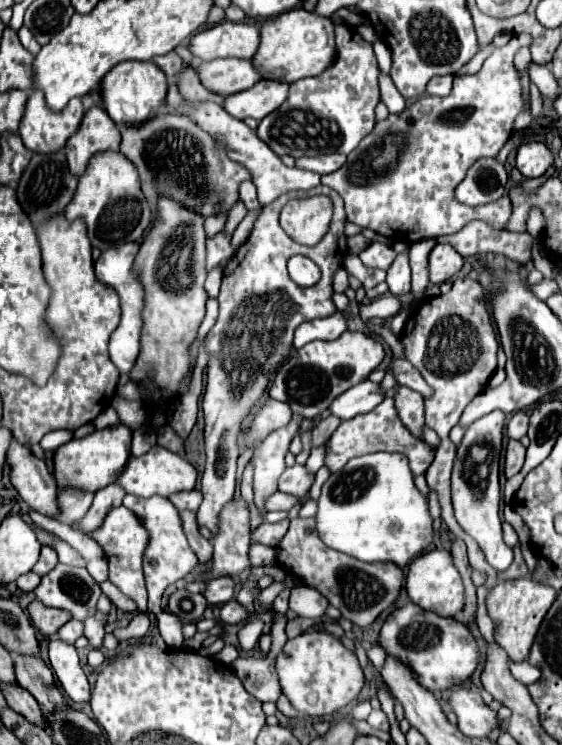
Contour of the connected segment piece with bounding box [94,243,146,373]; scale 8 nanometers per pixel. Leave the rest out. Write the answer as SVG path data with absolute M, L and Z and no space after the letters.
M130 243L130 245L120 245L118 249L108 249L100 255L100 259L94 263L94 271L96 271L96 277L98 281L110 285L116 289L116 293L120 295L120 305L122 305L122 319L120 319L120 325L118 329L112 333L110 337L110 357L114 361L114 365L120 369L120 373L130 373L132 367L136 365L136 359L140 355L140 349L142 349L142 343L140 343L140 337L142 337L142 327L144 327L144 321L142 321L142 311L144 311L144 297L146 297L146 291L144 291L144 285L140 283L140 275L134 271L134 259L138 255L138 249L140 249L140 243Z

